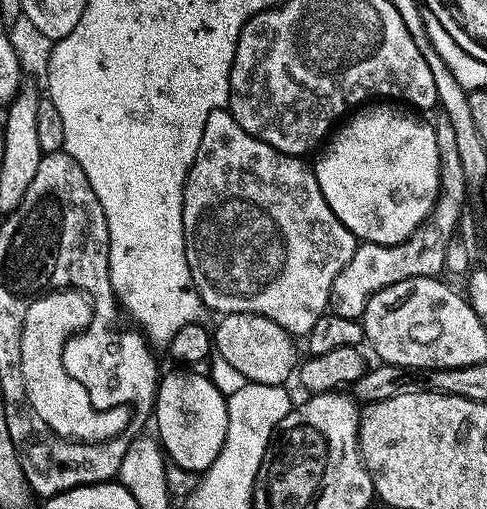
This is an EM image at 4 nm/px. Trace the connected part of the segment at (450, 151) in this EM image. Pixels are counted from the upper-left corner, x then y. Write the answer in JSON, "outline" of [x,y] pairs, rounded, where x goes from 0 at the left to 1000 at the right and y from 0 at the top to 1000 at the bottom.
{"outline":[[[897,214],[883,242],[893,251],[903,303],[901,371],[906,381],[893,397],[891,418],[875,428],[854,458],[844,460],[825,479],[813,483],[776,481],[770,475],[743,475],[727,493],[723,511],[710,521],[678,568],[678,593],[684,615],[710,627],[741,627],[752,609],[756,585],[780,566],[817,556],[834,546],[871,542],[901,544],[916,525],[918,495],[930,485],[940,440],[949,428],[949,401],[957,393],[965,356],[953,338],[945,310],[943,283],[928,236],[910,214]]]}

